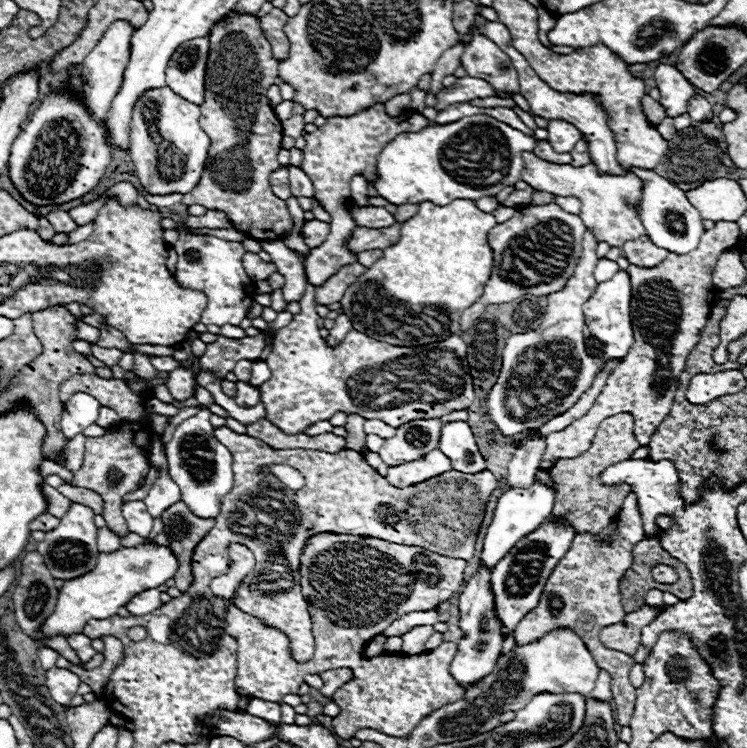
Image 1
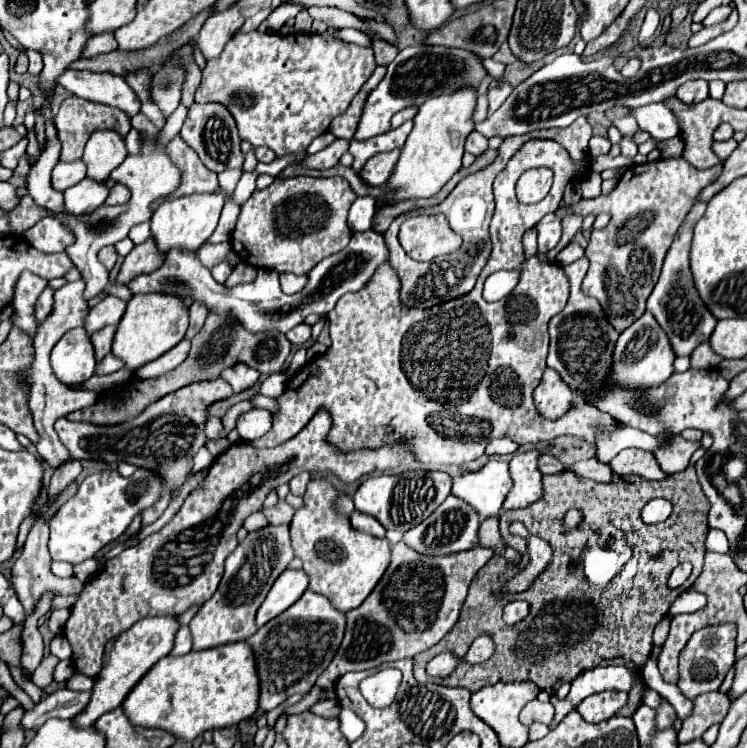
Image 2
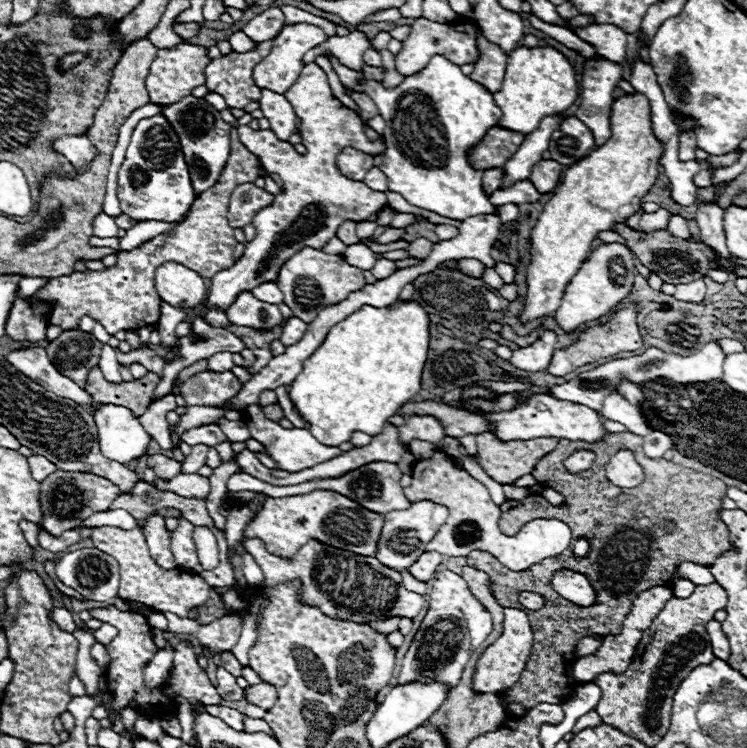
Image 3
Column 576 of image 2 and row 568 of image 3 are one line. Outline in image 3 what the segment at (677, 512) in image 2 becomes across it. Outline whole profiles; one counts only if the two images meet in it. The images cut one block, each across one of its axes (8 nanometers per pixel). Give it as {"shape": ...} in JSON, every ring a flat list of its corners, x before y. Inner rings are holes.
{"shape":[[608,434,600,444,590,446,560,440,554,452,548,452,536,462,532,476,540,486,560,492,566,498,566,506,552,506,539,494,530,494,524,500,506,500,500,506,502,532,516,534,528,520,534,518,556,518,570,526,572,542,576,542,578,538,586,538,590,542,590,552,578,558,572,554,570,546,568,550,564,550,564,554,556,556,556,560,542,560,522,572,512,572,492,558,476,558,476,552,470,552,466,556,468,566,484,570,490,576,490,590,498,604,502,604,504,608,522,608,518,602,518,588,540,588,540,596,544,598,544,606,540,610,528,610,530,626,534,630,534,650,530,652,526,668,520,680,500,694,504,710,514,716,524,716,540,702,562,704,566,700,566,696,572,692,570,646,576,644,580,636,620,634,622,622,630,614,636,596,652,586,670,580,680,560,712,564,716,558,720,558,720,554,730,548,726,524,720,520,726,484,718,478,678,466,670,460,648,458,642,450,642,436,638,434],[582,448,588,448,596,454,594,464,578,474,564,472,562,462],[622,448,632,450,638,464,644,468,644,480,636,488,618,488,604,474,604,464,608,464,608,460],[666,518,676,522,676,534,666,534,660,526,660,522],[560,568,584,570,584,576,596,590,596,604,584,608,568,602,558,592,554,592,550,586,550,578,552,572],[550,602,552,606,564,608,550,608]]}

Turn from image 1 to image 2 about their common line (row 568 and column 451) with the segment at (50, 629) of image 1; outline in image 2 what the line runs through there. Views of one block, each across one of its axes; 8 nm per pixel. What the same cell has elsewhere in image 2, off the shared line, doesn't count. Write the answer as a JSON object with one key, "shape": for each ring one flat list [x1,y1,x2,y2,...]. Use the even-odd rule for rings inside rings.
{"shape":[[466,86,452,94,440,94,428,98,416,118,414,130,410,132,406,146,402,148,400,160,394,174,388,180,388,200,398,198,428,198,434,196,462,166,464,142,474,130,472,114,476,110,476,88]]}

